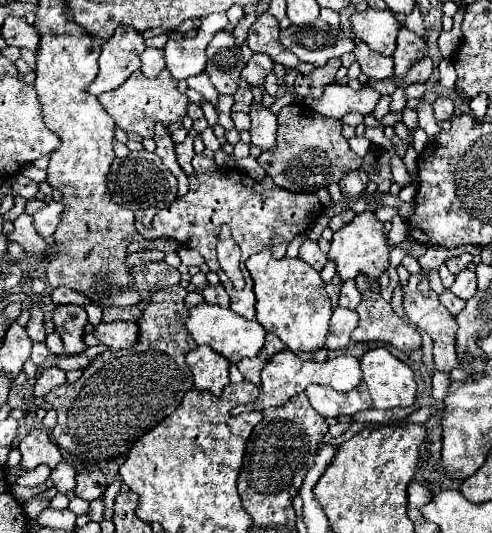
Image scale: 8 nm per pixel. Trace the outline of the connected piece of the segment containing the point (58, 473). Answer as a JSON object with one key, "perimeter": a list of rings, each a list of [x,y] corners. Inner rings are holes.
{"perimeter":[[[61,460],[53,470],[51,470],[51,478],[55,482],[55,486],[59,488],[59,492],[67,494],[75,488],[75,466],[69,460]]]}

